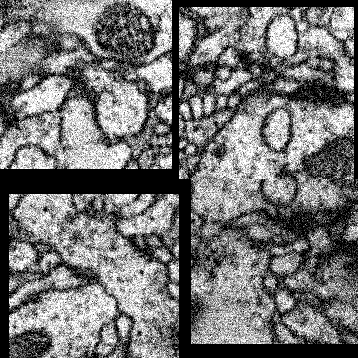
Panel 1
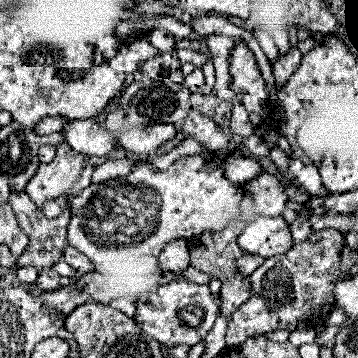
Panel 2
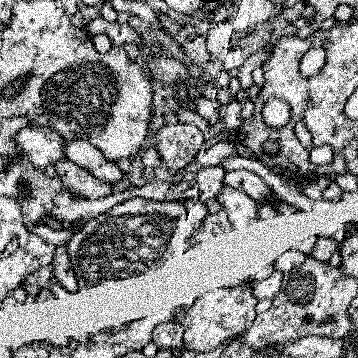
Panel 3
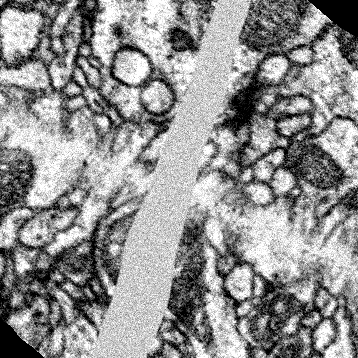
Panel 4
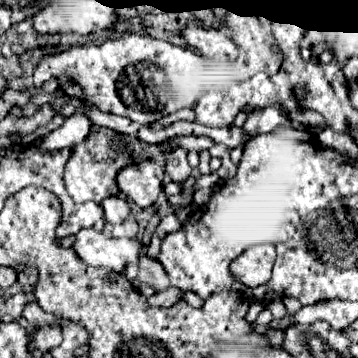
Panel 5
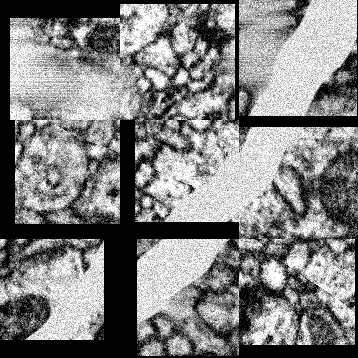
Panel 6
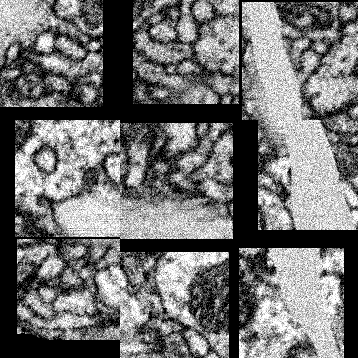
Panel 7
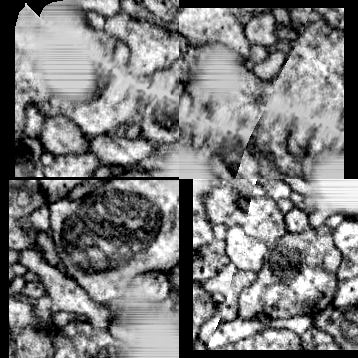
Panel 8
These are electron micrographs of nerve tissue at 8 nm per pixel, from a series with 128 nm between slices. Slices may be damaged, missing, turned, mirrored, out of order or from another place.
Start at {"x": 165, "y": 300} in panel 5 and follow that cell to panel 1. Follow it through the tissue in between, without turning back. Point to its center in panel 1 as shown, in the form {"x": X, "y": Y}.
{"x": 208, "y": 230}

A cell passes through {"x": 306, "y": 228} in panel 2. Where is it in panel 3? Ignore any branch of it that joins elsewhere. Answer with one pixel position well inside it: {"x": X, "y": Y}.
{"x": 286, "y": 261}

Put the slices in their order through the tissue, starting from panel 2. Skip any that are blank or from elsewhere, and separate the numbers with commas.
2, 8, 3, 4, 7, 6, 1, 5

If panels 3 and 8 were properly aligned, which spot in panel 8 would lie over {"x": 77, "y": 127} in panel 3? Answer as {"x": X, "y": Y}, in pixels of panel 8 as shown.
{"x": 78, "y": 110}

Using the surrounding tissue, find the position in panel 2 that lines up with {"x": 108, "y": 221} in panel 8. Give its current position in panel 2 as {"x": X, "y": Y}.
{"x": 115, "y": 208}

